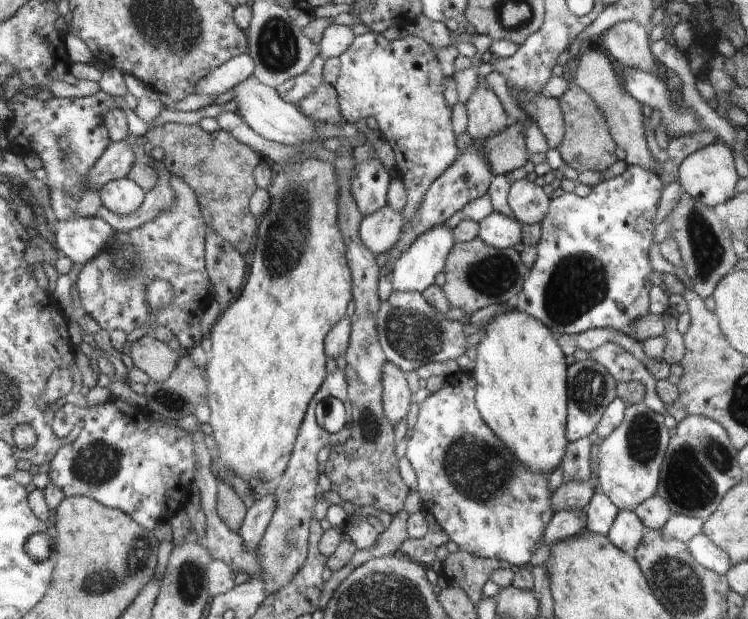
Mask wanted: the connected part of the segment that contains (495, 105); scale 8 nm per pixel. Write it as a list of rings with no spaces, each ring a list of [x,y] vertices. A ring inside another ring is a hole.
[[[485,83],[476,86],[465,106],[468,110],[468,126],[465,132],[470,134],[473,141],[498,134],[511,123],[496,93]]]

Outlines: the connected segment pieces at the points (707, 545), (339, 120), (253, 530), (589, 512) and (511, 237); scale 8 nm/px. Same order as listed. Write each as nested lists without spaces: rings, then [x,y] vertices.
[[[704,533],[694,536],[690,542],[686,543],[686,546],[688,546],[690,554],[694,556],[694,560],[704,568],[725,575],[732,566],[728,552],[724,552],[720,546],[716,546]]]
[[[322,82],[318,88],[312,90],[298,107],[316,124],[330,122],[332,124],[346,124],[348,120],[342,116],[341,105],[338,104],[338,92],[333,85]]]
[[[273,493],[256,499],[252,506],[247,508],[237,532],[241,535],[242,542],[244,542],[248,550],[257,549],[275,508],[276,498],[274,498]]]
[[[595,491],[590,502],[583,509],[586,514],[586,527],[590,532],[607,536],[616,516],[618,508],[606,494]]]
[[[492,212],[479,222],[478,237],[494,248],[513,248],[522,243],[522,234],[519,221],[504,213]]]

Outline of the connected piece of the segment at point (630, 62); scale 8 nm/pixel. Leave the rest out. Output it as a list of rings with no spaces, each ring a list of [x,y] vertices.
[[[626,20],[610,26],[596,45],[605,50],[618,67],[638,68],[654,75],[658,62],[648,48],[648,38],[649,32],[644,26]]]

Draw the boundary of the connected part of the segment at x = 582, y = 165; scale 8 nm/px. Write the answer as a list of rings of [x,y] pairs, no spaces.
[[[570,80],[568,92],[560,98],[559,106],[565,122],[565,134],[557,149],[564,164],[571,166],[578,173],[584,172],[584,170],[594,170],[594,172],[608,170],[616,162],[615,140],[602,116],[602,110],[599,110],[596,102],[573,80]]]

